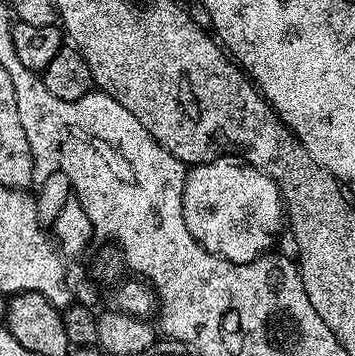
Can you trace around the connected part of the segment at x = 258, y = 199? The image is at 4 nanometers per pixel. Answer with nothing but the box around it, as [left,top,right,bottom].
[183,157,283,263]

